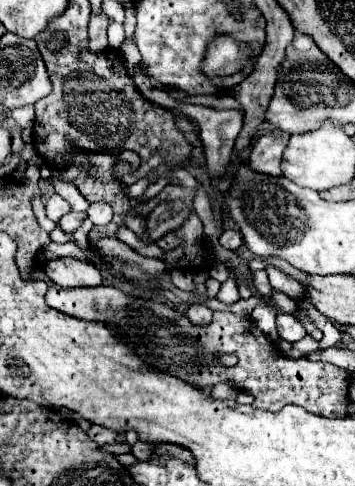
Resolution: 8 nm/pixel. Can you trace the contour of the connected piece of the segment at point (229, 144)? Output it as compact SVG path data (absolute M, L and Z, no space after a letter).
M136 65L136 77L134 77L136 85L140 87L142 93L148 95L148 99L152 99L154 103L162 105L162 107L168 107L176 113L182 113L190 119L196 121L196 127L198 127L198 135L200 135L200 141L202 141L202 147L206 145L206 165L208 165L208 175L210 179L214 177L220 177L224 175L226 167L230 165L230 157L232 157L232 149L234 149L234 141L244 125L244 111L242 109L228 109L228 111L216 111L216 109L210 109L210 107L202 107L202 105L188 105L188 103L182 103L182 101L176 101L174 97L168 95L168 91L164 89L156 89L156 85L152 83L150 77L146 77L140 69L140 65Z

